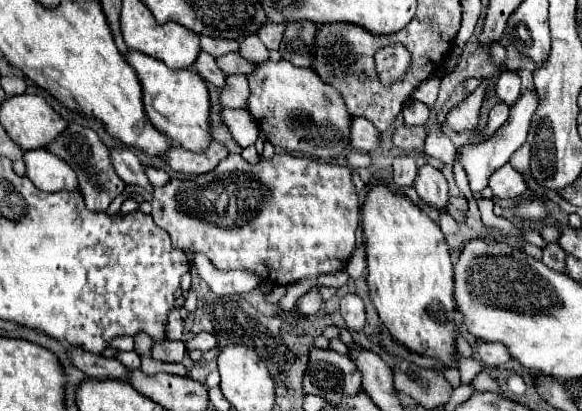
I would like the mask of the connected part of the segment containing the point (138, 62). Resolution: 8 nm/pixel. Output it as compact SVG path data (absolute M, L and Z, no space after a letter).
M128 51L124 59L140 79L144 93L144 111L152 127L166 135L172 145L184 147L194 153L204 151L212 137L208 133L208 89L200 75L194 69L168 69L160 59L148 57L138 51Z

